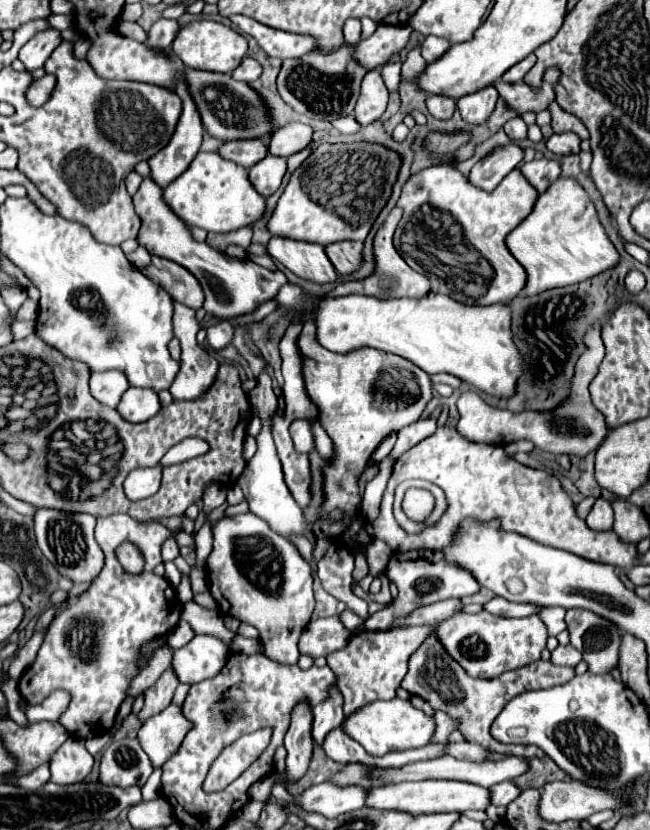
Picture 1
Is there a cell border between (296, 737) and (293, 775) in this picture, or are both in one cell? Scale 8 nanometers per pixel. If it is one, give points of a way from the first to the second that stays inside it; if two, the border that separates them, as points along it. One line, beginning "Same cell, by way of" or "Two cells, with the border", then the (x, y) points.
Same cell, by way of (292, 760)

